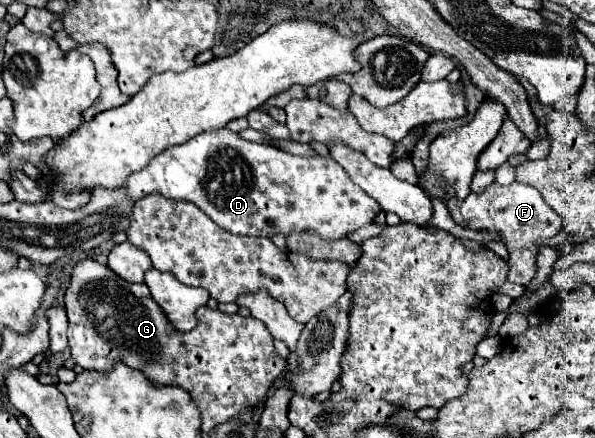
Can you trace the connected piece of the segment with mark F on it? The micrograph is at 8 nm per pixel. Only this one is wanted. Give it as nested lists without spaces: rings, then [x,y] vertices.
[[[491,184],[481,194],[469,194],[465,200],[457,200],[453,190],[447,190],[447,208],[453,220],[471,230],[497,230],[503,236],[503,242],[509,250],[509,278],[511,282],[527,286],[535,276],[535,256],[543,242],[555,238],[561,232],[559,216],[545,204],[541,194],[527,184],[499,186]]]

